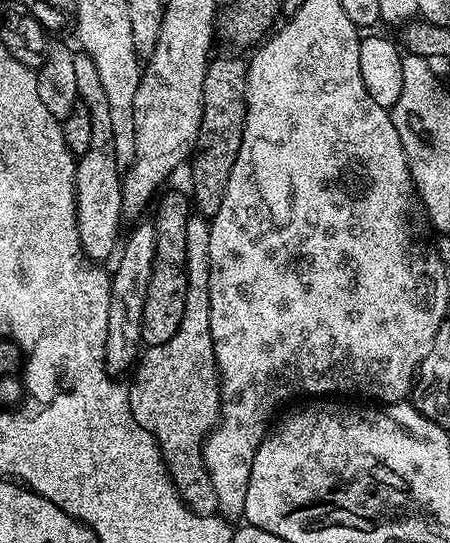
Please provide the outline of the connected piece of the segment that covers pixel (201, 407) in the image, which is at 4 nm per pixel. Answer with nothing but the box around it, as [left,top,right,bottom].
[129,215,220,517]

